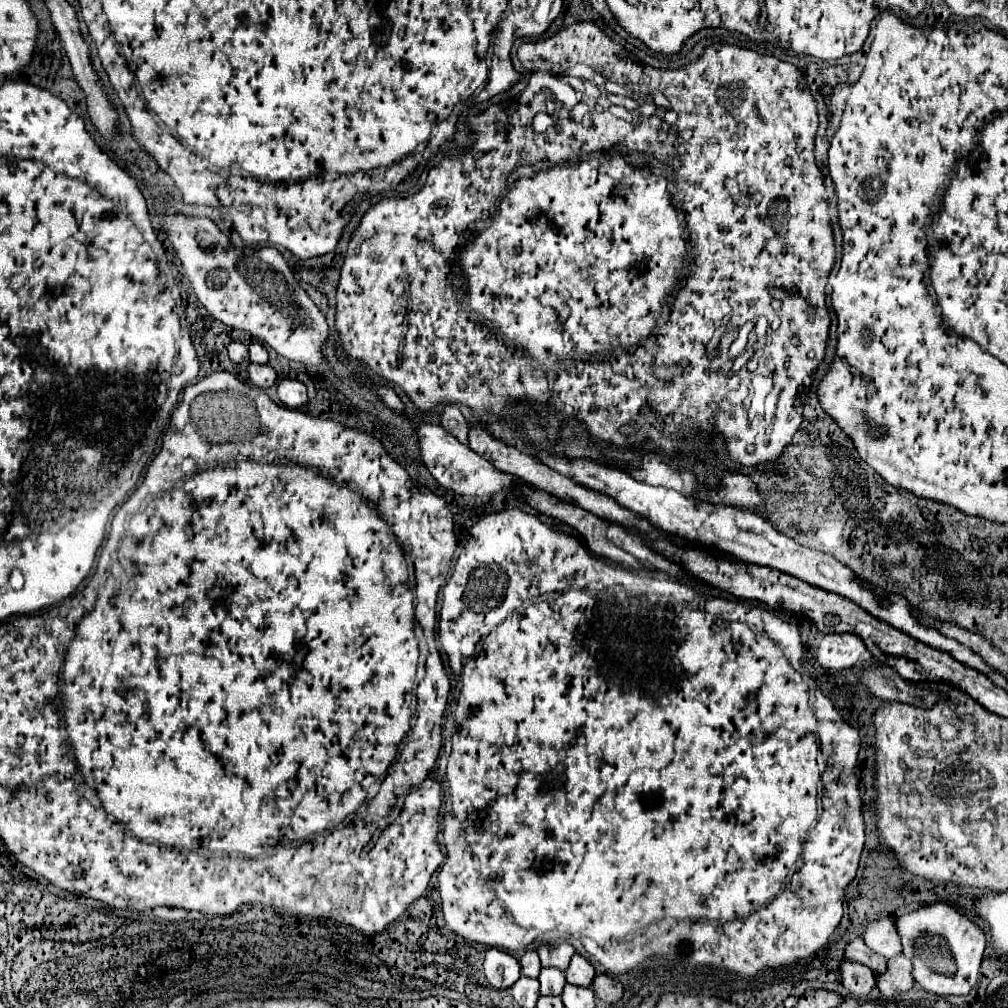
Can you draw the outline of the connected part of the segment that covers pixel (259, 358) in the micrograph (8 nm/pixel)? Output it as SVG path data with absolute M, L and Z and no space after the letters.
M255 341L249 345L249 359L253 363L267 363L267 349L263 347L263 343Z

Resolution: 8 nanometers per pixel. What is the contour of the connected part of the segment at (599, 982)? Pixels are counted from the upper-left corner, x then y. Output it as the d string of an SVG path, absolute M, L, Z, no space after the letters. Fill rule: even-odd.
M597 975L591 983L591 989L605 1003L615 1003L623 997L623 985L611 975Z

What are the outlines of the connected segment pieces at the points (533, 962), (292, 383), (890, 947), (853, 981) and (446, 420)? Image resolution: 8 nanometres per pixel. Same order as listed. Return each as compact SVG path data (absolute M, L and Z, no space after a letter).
M525 951L525 955L519 959L519 963L521 963L521 973L527 977L537 977L541 971L537 951Z
M283 379L277 383L277 397L289 409L301 409L307 405L307 389L297 379Z
M875 919L875 921L867 923L865 933L863 933L863 941L871 951L881 953L887 959L901 953L899 935L897 935L895 923L891 919Z
M845 957L841 959L841 983L853 995L867 995L873 989L875 973L861 963L851 963Z
M447 405L441 411L441 425L447 429L451 435L455 435L461 443L467 445L467 421L457 409L457 405Z

